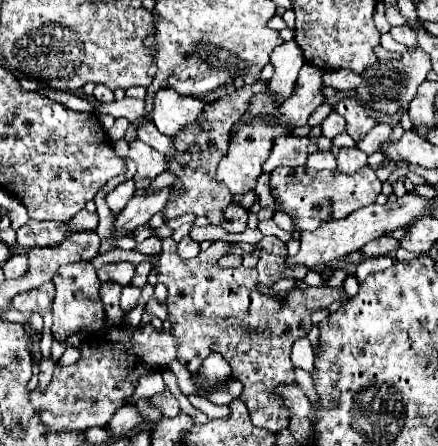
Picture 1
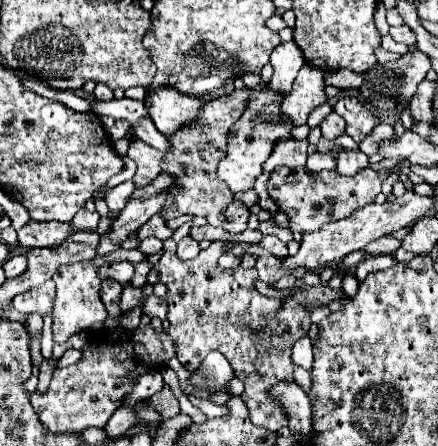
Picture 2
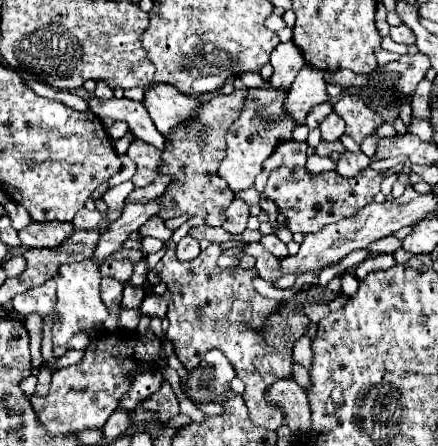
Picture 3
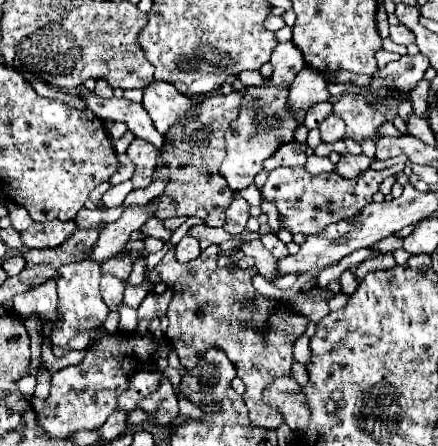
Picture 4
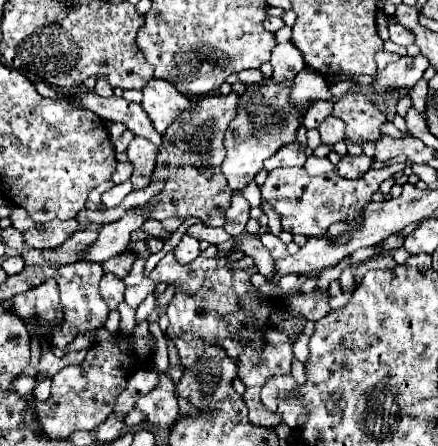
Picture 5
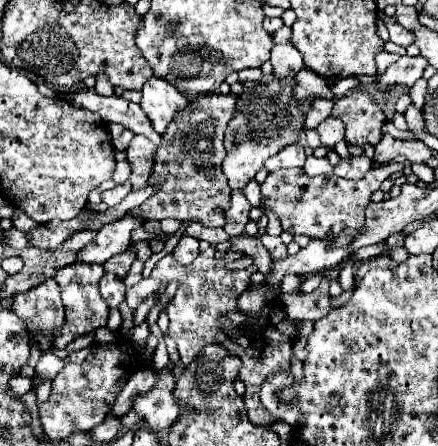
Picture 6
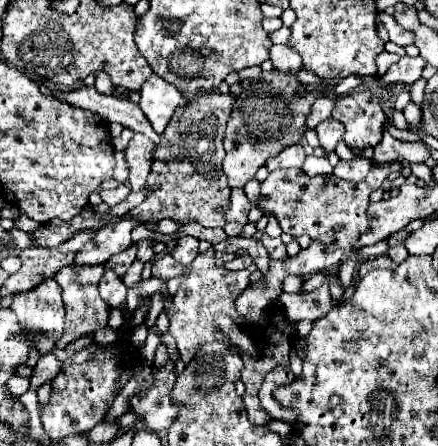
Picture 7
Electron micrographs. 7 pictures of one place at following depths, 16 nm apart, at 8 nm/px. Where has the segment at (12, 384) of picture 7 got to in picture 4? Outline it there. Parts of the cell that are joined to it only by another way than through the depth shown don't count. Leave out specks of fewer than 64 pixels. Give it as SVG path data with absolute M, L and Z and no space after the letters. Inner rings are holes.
M26 376L20 379L16 385L23 395L31 396L34 394L34 390L37 384L36 376Z

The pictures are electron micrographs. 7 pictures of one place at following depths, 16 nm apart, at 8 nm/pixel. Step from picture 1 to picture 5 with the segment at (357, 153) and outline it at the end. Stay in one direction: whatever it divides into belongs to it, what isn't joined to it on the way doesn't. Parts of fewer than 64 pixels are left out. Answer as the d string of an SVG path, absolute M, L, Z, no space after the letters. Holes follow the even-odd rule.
M360 154L360 156L346 156L336 164L336 174L348 180L362 178L372 166L372 158Z

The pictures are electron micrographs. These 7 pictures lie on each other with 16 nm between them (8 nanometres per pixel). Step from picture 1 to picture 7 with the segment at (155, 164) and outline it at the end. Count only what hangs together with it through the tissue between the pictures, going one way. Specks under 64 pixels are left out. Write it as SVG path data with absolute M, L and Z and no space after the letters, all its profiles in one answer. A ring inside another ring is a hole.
M134 134L128 148L124 150L124 160L128 164L128 184L132 192L140 192L146 184L146 176L150 172L150 162L152 162L152 150L154 144L148 140L144 134Z

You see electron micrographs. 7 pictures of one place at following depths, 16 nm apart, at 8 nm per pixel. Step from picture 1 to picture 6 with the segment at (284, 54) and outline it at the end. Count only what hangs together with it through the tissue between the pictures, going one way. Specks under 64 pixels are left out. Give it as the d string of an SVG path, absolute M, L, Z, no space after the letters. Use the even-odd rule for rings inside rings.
M276 44L270 54L270 62L280 76L292 76L302 68L302 56L290 44Z

